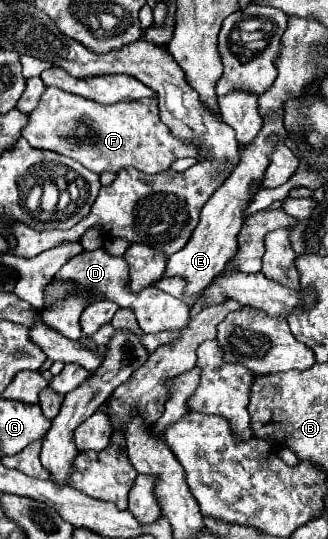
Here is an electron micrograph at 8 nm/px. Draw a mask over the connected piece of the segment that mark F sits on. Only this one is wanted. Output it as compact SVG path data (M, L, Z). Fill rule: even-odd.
M45 87L39 105L29 113L29 123L21 135L33 147L67 155L93 173L117 173L127 167L141 169L143 173L159 173L169 169L171 161L179 157L195 157L197 161L209 159L201 145L187 145L187 141L179 141L179 137L175 137L167 125L161 123L155 97L129 103L99 105L97 101L65 93L59 87ZM79 123L81 135L77 135Z

